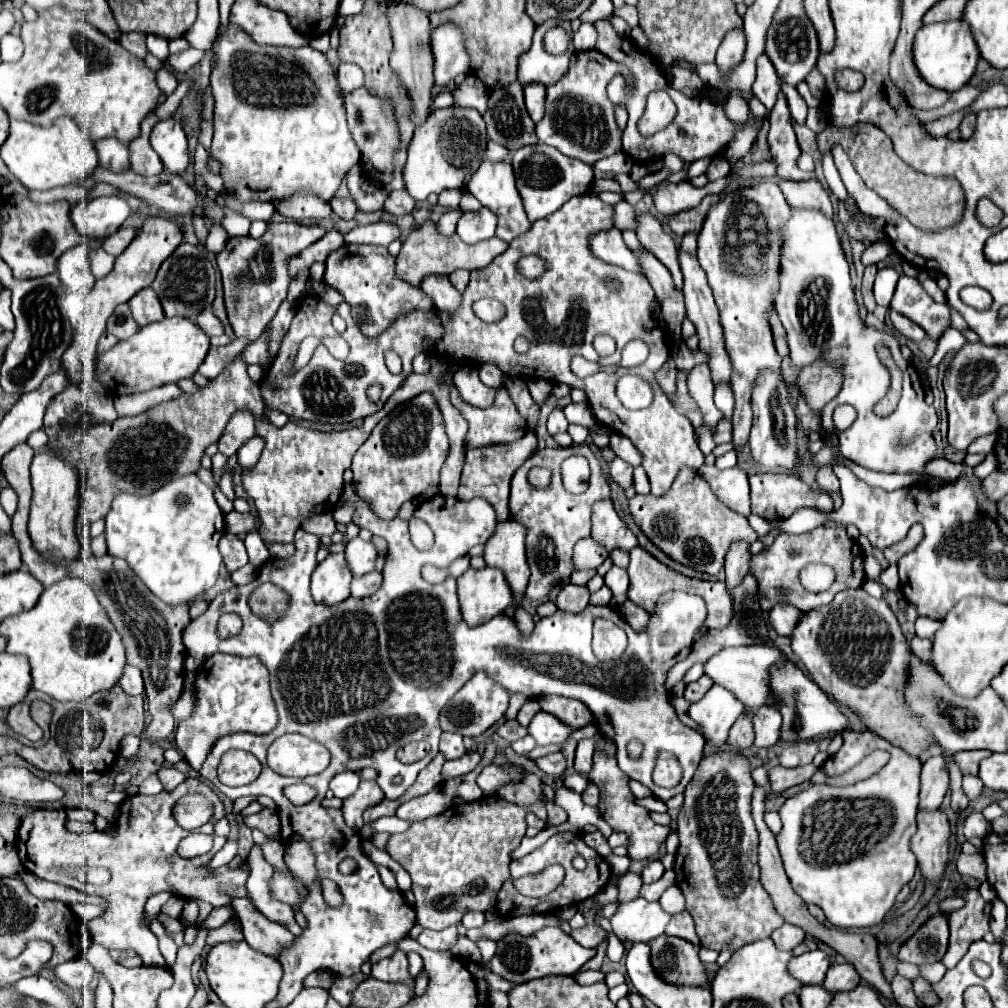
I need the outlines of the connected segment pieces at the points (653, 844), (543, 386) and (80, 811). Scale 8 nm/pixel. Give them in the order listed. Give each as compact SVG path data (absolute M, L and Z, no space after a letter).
M595 750L593 754L593 770L589 774L589 780L593 780L599 790L601 790L601 798L599 798L599 810L601 814L605 814L605 822L617 832L625 832L627 836L631 836L631 846L629 846L629 856L635 860L643 860L649 856L655 856L659 852L659 846L665 842L665 838L671 834L669 826L659 826L651 820L649 810L639 806L635 802L635 796L629 790L629 776L617 768L617 758L605 754L603 750Z
M539 378L529 380L529 392L539 406L545 404L545 400L551 396L551 390L553 390L553 384L547 380L539 380Z
M73 808L73 810L67 810L67 818L69 820L83 820L83 822L93 822L95 814L87 808Z

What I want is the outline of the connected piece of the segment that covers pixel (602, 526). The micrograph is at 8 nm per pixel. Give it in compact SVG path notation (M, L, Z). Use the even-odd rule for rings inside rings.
M603 500L593 508L593 540L607 552L631 550L637 546L635 534L621 522L611 500Z

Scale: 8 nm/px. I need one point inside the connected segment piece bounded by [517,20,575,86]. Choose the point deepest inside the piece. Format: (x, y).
(536, 65)

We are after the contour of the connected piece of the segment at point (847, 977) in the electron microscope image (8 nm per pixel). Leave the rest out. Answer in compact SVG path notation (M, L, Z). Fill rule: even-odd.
M833 964L825 976L823 986L827 986L827 990L831 994L835 992L845 992L855 988L861 982L857 970L851 964Z

